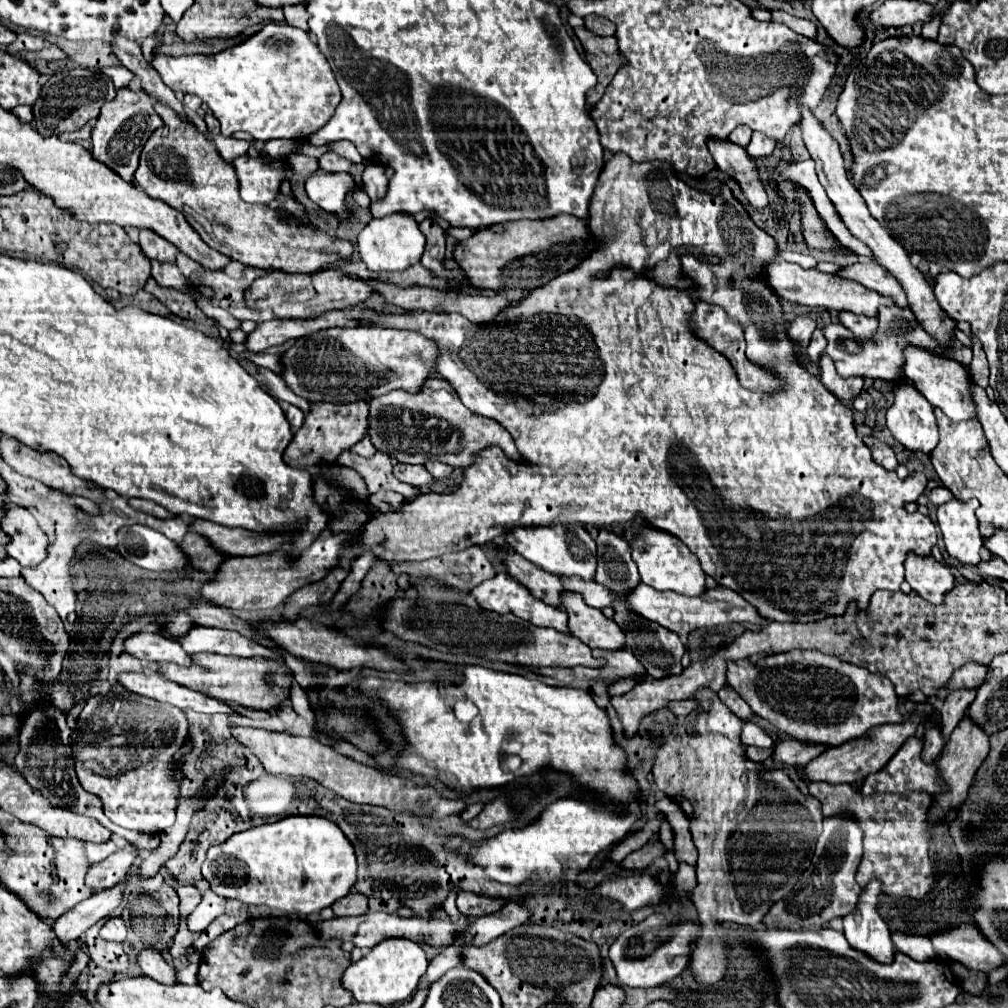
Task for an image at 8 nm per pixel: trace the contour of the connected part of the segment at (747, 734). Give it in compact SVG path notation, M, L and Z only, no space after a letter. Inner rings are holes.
M745 721L741 727L741 743L743 745L755 745L755 747L773 747L773 739L757 725L751 721Z

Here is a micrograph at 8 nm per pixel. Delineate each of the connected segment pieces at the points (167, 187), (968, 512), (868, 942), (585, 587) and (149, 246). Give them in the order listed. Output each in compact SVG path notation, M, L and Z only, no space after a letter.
M155 107L163 119L163 127L155 129L143 147L137 169L137 185L153 199L181 211L187 223L201 233L205 243L243 265L263 271L281 269L285 273L315 273L339 259L353 255L353 245L345 239L331 237L317 229L311 221L299 223L285 211L275 211L271 205L245 203L239 197L239 181L235 169L219 155L215 143L207 139L189 119L181 119L171 107Z
M953 499L937 509L937 523L941 527L947 553L967 565L977 565L981 561L979 551L983 547L983 539L979 535L975 511L977 499L971 499L969 503Z
M873 879L867 889L861 891L861 907L843 919L843 935L849 945L863 955L869 955L877 963L893 963L895 945L891 941L887 923L877 913L877 899L881 883Z
M561 577L561 583L565 587L565 591L573 591L579 593L583 597L583 601L595 609L605 609L605 607L613 607L617 599L621 599L619 595L615 595L607 585L601 585L597 581L583 581L581 577Z
M141 229L139 245L141 245L141 249L145 251L145 255L149 259L157 259L161 263L165 263L165 261L171 261L173 263L175 261L175 255L179 253L179 249L173 243L169 243L167 239L163 239L161 235L157 235L151 229Z

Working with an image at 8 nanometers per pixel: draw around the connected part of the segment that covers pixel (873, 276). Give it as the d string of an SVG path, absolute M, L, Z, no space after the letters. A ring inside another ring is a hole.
M859 256L855 265L843 267L839 275L849 277L853 281L859 281L869 289L879 291L885 297L891 297L893 303L899 307L909 307L907 295L905 295L901 283L893 275L889 275L889 271L885 271L885 267L881 267L874 259Z

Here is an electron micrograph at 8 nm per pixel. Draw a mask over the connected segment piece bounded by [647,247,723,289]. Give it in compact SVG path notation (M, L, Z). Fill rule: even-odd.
M679 247L679 249L673 249L669 253L669 257L663 263L657 263L647 275L651 279L655 279L655 283L661 287L673 287L673 289L691 287L691 283L681 277L681 255L687 255L687 253L703 263L721 263L723 261L717 255L705 255L699 247Z

